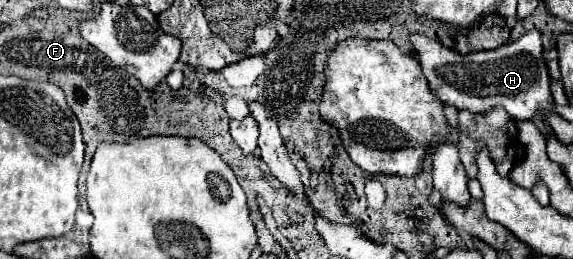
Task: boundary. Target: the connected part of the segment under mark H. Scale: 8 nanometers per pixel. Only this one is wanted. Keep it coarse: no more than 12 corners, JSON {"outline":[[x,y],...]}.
{"outline":[[541,32],[459,54],[411,44],[443,104],[553,134]]}

